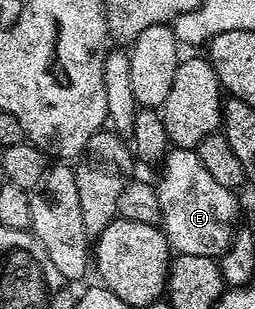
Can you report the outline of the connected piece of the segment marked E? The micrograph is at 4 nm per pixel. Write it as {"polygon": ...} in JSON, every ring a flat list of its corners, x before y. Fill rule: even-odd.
{"polygon":[[178,147,170,150,160,164,161,180,155,183,161,210,159,226,165,232,165,239,177,255,194,255,217,259,229,248,234,233,233,222,237,219,237,199,232,190,222,187,204,169,196,150]]}

